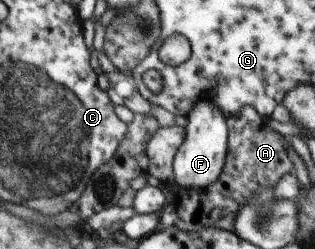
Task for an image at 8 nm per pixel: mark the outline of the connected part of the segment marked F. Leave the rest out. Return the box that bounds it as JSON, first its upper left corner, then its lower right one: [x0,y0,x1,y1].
[172,99,228,191]

